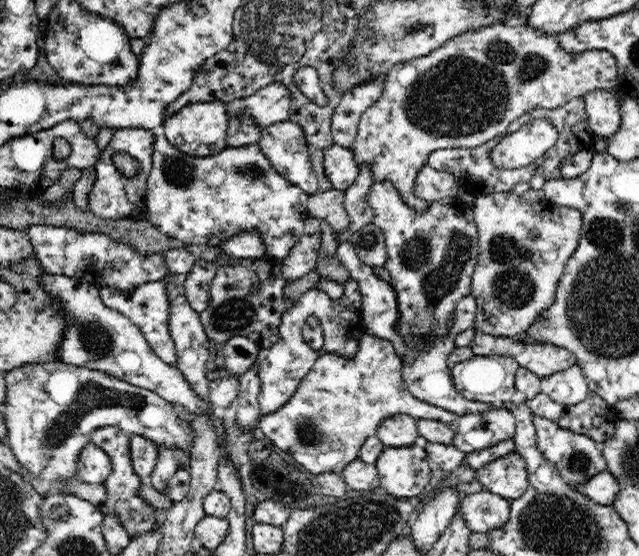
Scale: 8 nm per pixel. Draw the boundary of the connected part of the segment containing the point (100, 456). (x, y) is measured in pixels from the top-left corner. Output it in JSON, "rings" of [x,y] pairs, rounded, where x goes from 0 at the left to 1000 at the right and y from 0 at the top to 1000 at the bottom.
{"rings":[[[139,795],[125,815],[117,853],[124,865],[163,872],[174,844],[174,824],[158,806]]]}

